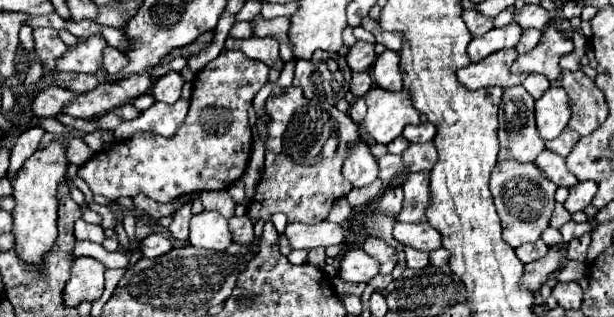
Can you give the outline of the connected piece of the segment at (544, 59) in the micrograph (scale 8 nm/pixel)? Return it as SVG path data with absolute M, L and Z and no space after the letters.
M550 27L542 33L540 43L532 51L518 55L510 71L512 73L540 73L548 77L550 81L556 81L560 77L558 61L562 55L566 55L572 49L574 49L572 41L562 31Z

